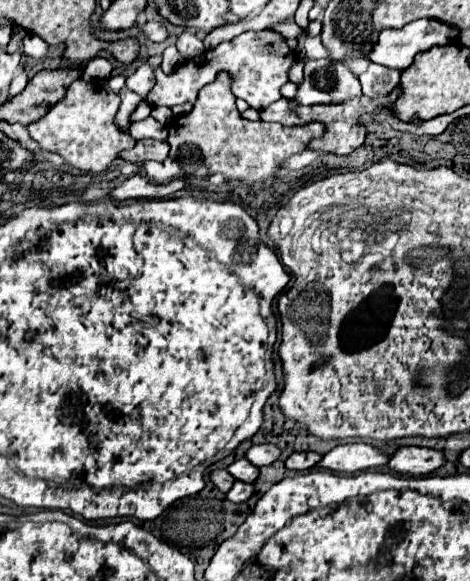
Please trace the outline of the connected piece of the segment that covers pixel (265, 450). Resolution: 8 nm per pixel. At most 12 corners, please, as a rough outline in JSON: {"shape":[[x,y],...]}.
{"shape":[[253,445],[247,459],[257,467],[273,465],[281,457],[275,445]]}

